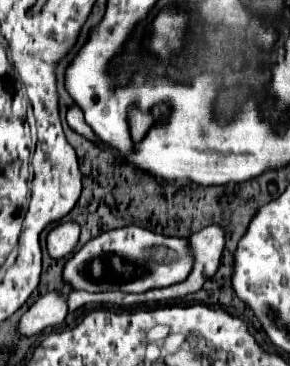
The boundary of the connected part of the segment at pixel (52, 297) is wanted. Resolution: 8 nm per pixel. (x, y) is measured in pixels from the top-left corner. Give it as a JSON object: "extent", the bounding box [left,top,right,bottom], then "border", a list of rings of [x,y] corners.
{"extent":[18,291,68,335],"border":[[[56,291],[42,295],[20,319],[18,335],[36,335],[46,327],[60,325],[68,315],[68,299]]]}

